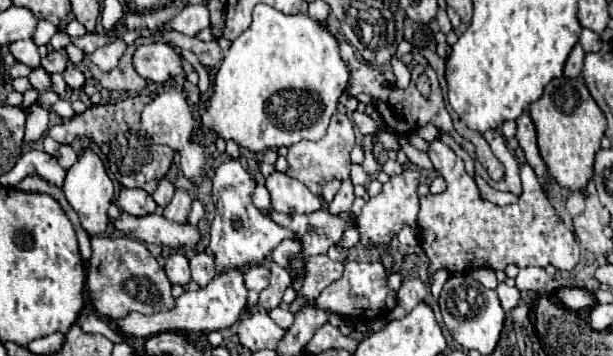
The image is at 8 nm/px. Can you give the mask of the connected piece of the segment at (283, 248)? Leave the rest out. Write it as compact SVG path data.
M295 238L295 240L283 240L283 242L273 250L271 258L273 258L279 266L287 268L287 260L291 260L291 256L295 256L295 252L303 252L303 244L301 244L299 238Z

